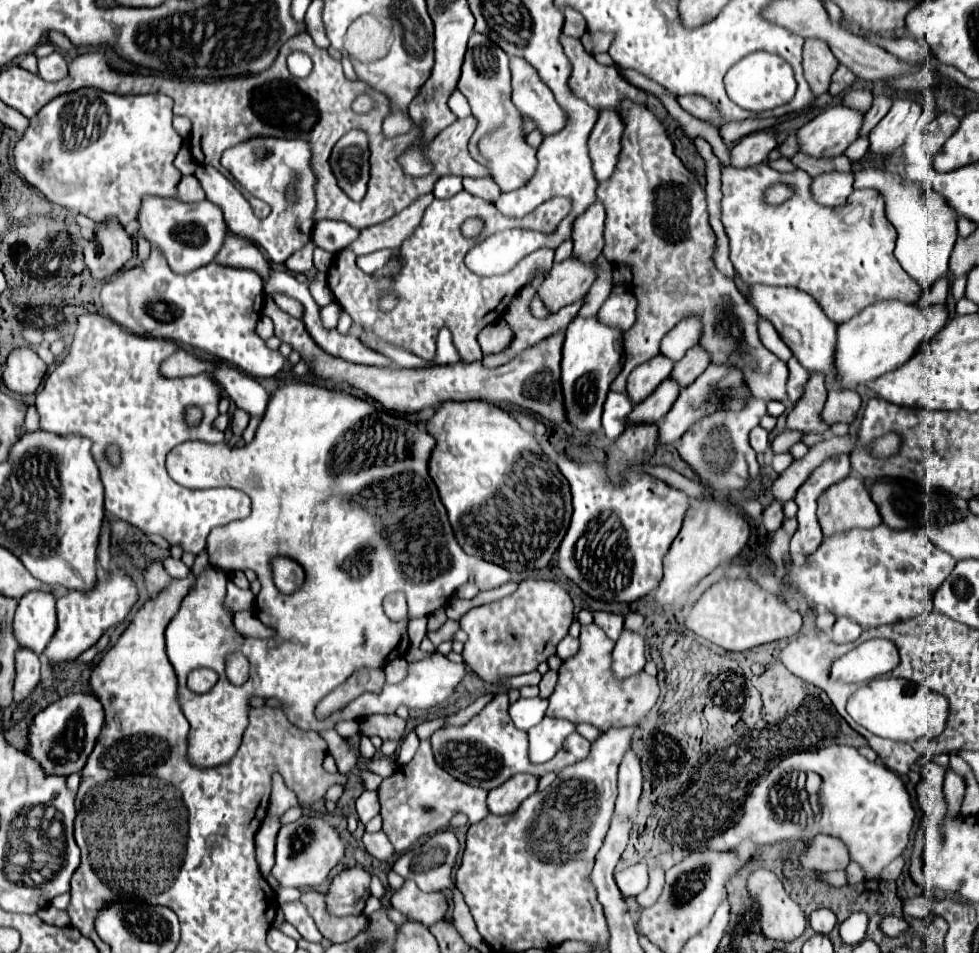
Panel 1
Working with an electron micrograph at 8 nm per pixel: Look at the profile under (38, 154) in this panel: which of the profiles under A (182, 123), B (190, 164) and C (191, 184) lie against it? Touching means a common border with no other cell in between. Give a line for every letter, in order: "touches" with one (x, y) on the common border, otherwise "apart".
A: touches (176, 130)
B: touches (174, 159)
C: touches (177, 186)

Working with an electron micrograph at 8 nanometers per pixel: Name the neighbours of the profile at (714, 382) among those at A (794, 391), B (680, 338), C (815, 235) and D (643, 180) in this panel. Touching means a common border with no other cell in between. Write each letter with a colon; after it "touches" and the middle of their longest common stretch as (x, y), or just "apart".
A: apart
B: apart
C: apart
D: touches (740, 372)

